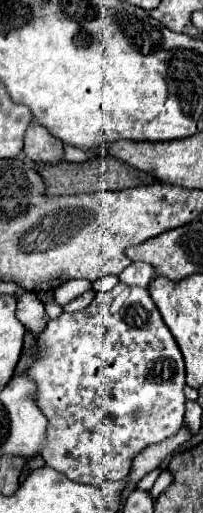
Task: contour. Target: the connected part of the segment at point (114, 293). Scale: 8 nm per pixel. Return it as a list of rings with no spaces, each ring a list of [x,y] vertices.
[[[117,284],[109,292],[97,292],[95,300],[85,310],[75,312],[75,314],[63,312],[59,318],[51,320],[45,326],[45,330],[41,332],[39,342],[41,342],[41,348],[39,348],[37,360],[27,370],[27,374],[37,386],[37,394],[35,394],[37,406],[49,420],[49,424],[47,424],[47,444],[45,444],[41,456],[45,458],[47,466],[53,466],[55,470],[63,472],[69,480],[83,482],[83,484],[93,484],[93,486],[101,486],[101,484],[105,484],[109,480],[123,480],[129,474],[129,464],[131,464],[135,454],[139,454],[149,444],[155,444],[155,442],[161,442],[161,440],[167,440],[167,438],[175,436],[181,430],[183,414],[185,414],[185,396],[183,396],[185,366],[183,366],[183,356],[181,356],[181,350],[179,350],[171,330],[165,326],[155,302],[151,300],[147,288]]]

